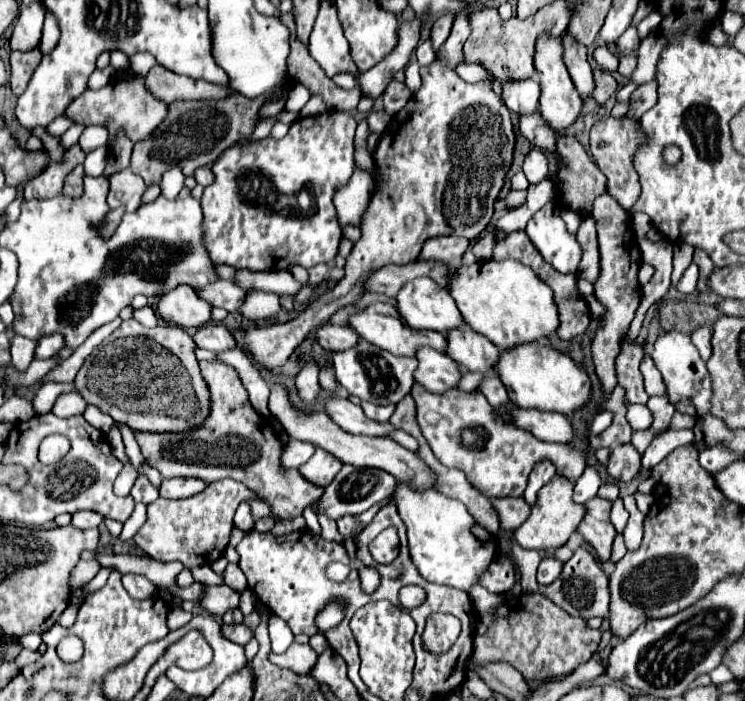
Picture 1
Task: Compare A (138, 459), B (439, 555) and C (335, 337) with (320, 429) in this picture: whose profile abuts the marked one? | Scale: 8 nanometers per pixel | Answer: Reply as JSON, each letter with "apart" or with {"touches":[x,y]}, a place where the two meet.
{"A":"apart","B":{"touches":[413,487]},"C":"apart"}

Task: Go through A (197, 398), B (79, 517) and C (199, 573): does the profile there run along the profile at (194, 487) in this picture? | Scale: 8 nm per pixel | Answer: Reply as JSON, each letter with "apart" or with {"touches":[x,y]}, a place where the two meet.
{"A":"apart","B":"apart","C":"apart"}

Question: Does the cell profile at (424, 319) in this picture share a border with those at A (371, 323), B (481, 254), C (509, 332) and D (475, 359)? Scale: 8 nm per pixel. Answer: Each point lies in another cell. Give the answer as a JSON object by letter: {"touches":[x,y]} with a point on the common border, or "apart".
{"A":{"touches":[416,328]},"B":"apart","C":{"touches":[456,305]},"D":{"touches":[455,328]}}

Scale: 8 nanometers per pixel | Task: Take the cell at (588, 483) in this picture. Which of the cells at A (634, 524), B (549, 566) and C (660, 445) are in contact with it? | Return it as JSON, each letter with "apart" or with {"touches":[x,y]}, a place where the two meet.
{"A":"apart","B":"apart","C":"apart"}

